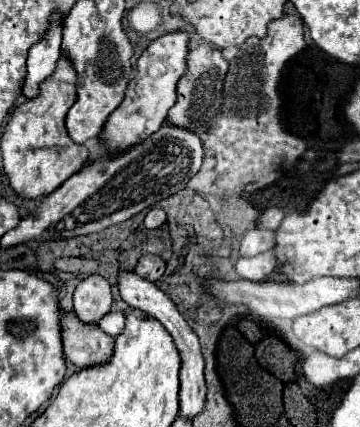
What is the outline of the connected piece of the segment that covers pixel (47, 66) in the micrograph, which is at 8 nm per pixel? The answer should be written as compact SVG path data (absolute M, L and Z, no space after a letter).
M54 20L50 32L30 50L28 76L22 88L26 98L38 96L40 84L56 70L56 62L60 58L60 42L62 42L62 22Z

